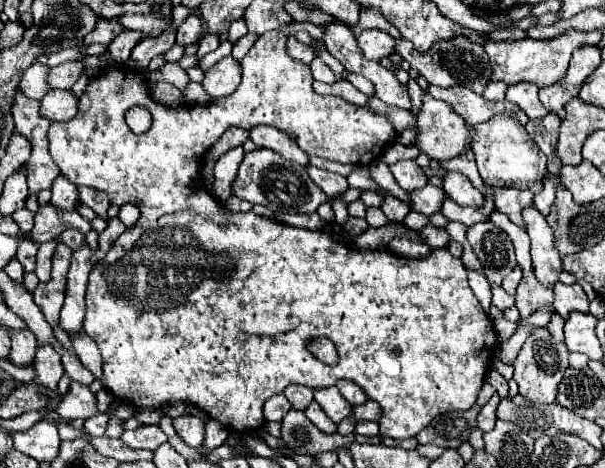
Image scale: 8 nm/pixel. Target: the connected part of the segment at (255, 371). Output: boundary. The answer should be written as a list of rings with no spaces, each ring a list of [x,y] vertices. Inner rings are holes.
[[[282,32],[262,34],[254,42],[252,50],[240,60],[240,64],[242,64],[242,82],[236,88],[236,92],[232,92],[230,96],[212,100],[210,106],[206,106],[206,108],[186,106],[182,110],[168,110],[168,108],[156,106],[156,102],[152,102],[152,96],[148,92],[146,78],[140,76],[138,72],[132,72],[126,66],[106,68],[104,74],[100,74],[100,78],[96,78],[96,82],[92,82],[92,86],[88,86],[86,94],[80,96],[80,110],[78,110],[76,118],[72,118],[68,122],[52,122],[52,126],[48,130],[50,156],[58,164],[62,174],[72,184],[102,190],[108,194],[111,204],[123,205],[128,201],[136,204],[140,210],[138,222],[132,228],[124,230],[124,234],[120,234],[118,240],[110,246],[108,254],[94,264],[94,268],[90,272],[88,288],[86,288],[84,332],[98,344],[98,348],[102,352],[104,376],[100,382],[104,384],[104,388],[108,392],[112,392],[116,398],[120,398],[124,402],[132,402],[136,408],[162,408],[168,402],[184,400],[184,402],[196,404],[198,408],[208,412],[210,418],[218,420],[222,426],[226,426],[230,430],[240,430],[240,432],[250,432],[250,430],[262,428],[264,426],[264,416],[262,416],[264,402],[268,398],[280,394],[288,384],[302,384],[308,388],[326,388],[326,386],[336,384],[342,378],[356,382],[366,392],[366,396],[370,400],[376,400],[382,406],[382,418],[378,422],[380,434],[390,436],[390,438],[412,438],[420,430],[424,430],[424,426],[428,426],[428,422],[432,422],[432,418],[436,418],[438,414],[472,408],[476,402],[476,394],[484,384],[488,360],[494,356],[492,350],[498,342],[498,336],[492,328],[490,318],[486,316],[486,312],[482,310],[480,302],[476,300],[476,296],[472,294],[472,290],[468,286],[466,268],[464,268],[460,258],[454,258],[446,248],[436,248],[426,258],[420,258],[420,260],[398,258],[396,254],[382,250],[382,248],[380,250],[360,250],[360,248],[354,248],[350,242],[344,244],[342,240],[332,238],[332,234],[328,234],[324,230],[304,230],[304,228],[286,226],[286,224],[276,222],[272,218],[256,216],[254,212],[238,212],[238,214],[228,212],[212,194],[196,194],[196,190],[192,190],[192,178],[196,178],[196,174],[200,172],[202,160],[204,160],[202,154],[208,152],[208,148],[226,132],[228,126],[240,126],[240,128],[250,130],[252,126],[258,126],[258,124],[270,124],[270,126],[274,126],[286,134],[296,136],[296,144],[310,156],[320,156],[320,158],[336,160],[342,164],[358,164],[360,162],[362,166],[374,162],[380,156],[382,148],[396,136],[392,124],[384,116],[372,114],[366,106],[354,106],[340,96],[316,94],[312,88],[310,66],[296,62],[286,54],[286,34],[282,34]],[[132,106],[144,106],[150,110],[152,126],[148,132],[134,134],[126,126],[124,114]],[[320,336],[332,340],[336,344],[336,348],[340,348],[340,362],[336,366],[326,366],[316,356],[310,354],[308,342],[314,338],[320,338]]]

